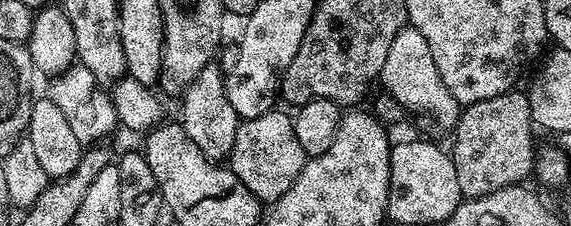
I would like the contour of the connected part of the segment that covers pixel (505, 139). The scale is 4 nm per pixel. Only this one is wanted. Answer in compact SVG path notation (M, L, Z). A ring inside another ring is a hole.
M508 91L501 95L493 95L493 99L481 99L481 103L466 106L460 112L458 122L453 130L455 149L450 150L457 167L457 187L461 187L464 198L489 195L493 191L501 191L510 185L526 182L535 168L537 144L531 138L533 122L530 115L529 99L526 92Z

